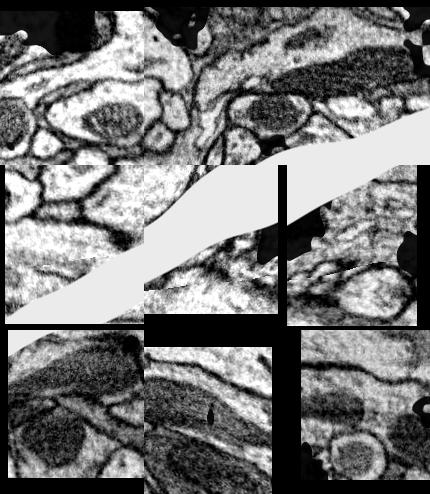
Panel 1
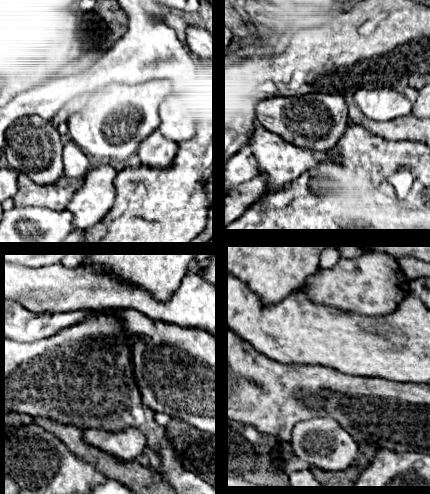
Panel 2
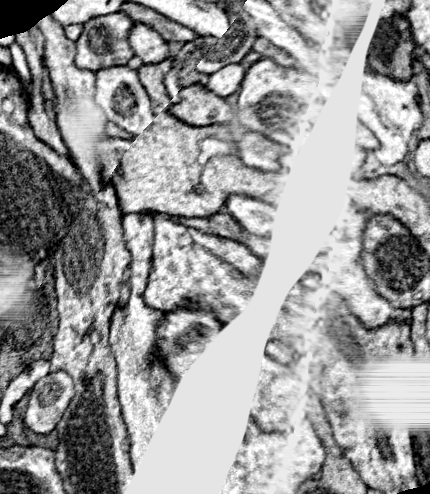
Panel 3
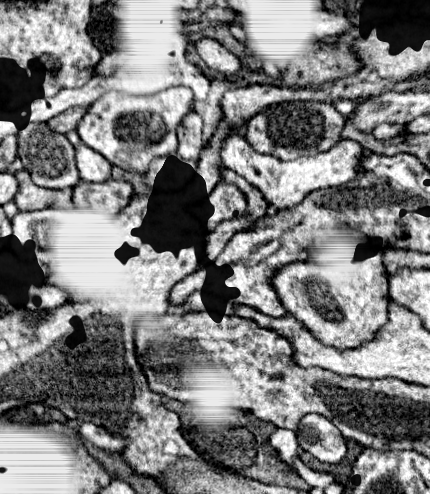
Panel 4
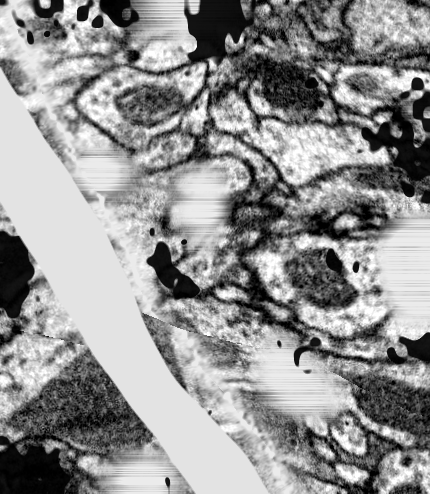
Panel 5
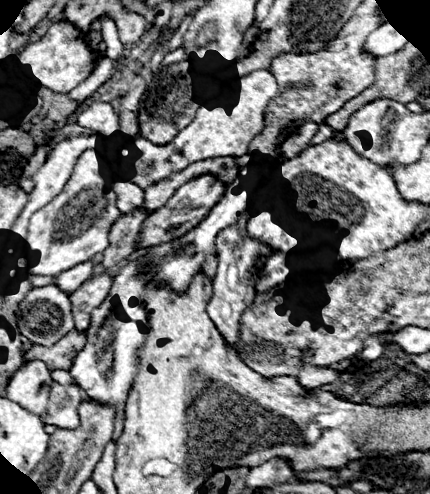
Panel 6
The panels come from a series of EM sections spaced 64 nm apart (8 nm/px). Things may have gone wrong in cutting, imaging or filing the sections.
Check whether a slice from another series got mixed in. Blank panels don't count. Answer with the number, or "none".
none

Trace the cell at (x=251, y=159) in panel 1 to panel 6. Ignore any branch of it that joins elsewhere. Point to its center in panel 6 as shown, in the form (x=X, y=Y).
(x=224, y=126)

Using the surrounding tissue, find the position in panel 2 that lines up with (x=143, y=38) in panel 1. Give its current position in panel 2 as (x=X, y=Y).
(x=146, y=34)

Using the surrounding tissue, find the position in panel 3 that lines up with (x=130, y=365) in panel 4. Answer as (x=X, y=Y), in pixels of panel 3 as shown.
(x=53, y=243)

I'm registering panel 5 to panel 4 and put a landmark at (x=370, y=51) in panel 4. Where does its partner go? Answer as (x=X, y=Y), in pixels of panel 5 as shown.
(x=342, y=19)

